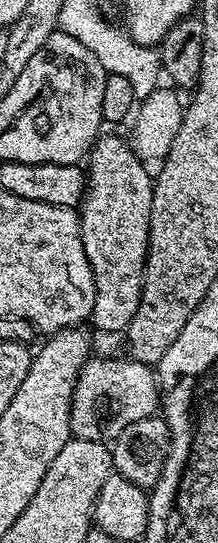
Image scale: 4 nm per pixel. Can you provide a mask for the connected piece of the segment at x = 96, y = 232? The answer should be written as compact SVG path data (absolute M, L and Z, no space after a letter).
M98 135L87 157L87 187L85 199L79 205L81 217L81 237L87 262L93 271L95 282L95 302L91 324L101 332L124 333L135 310L139 310L143 278L145 277L145 259L149 256L149 223L151 222L151 198L153 197L154 177L146 165L117 136Z

